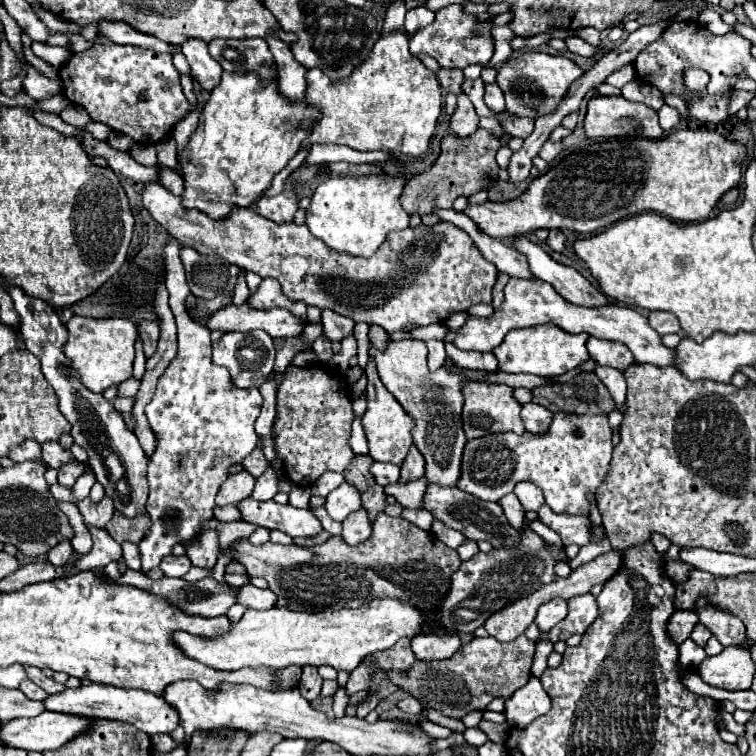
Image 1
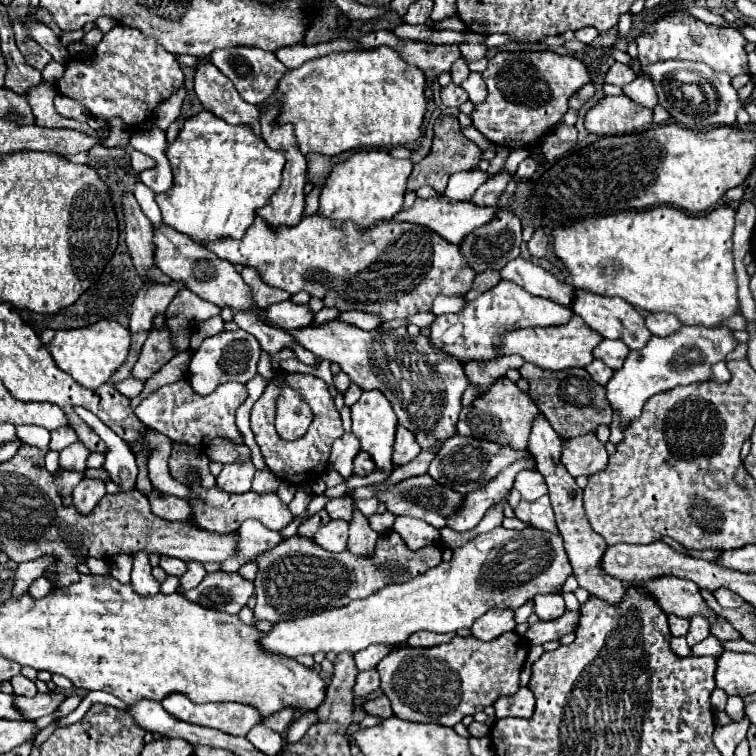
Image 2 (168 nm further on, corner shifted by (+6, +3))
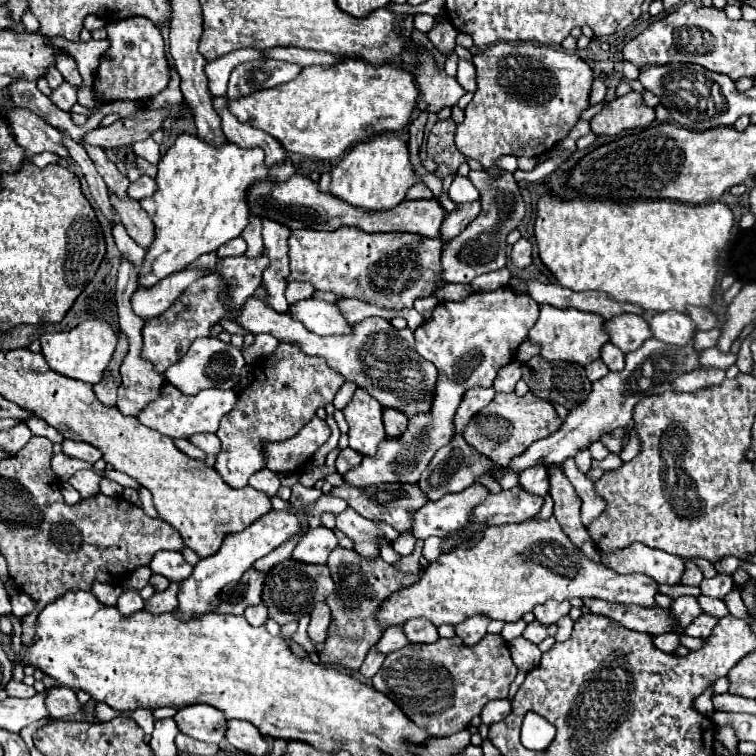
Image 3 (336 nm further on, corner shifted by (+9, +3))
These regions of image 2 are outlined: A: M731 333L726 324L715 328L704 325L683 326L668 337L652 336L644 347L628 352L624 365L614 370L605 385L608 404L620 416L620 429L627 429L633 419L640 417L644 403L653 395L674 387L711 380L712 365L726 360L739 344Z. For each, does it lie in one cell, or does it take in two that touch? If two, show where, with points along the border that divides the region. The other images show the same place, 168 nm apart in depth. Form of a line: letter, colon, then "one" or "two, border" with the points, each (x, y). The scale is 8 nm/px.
A: one

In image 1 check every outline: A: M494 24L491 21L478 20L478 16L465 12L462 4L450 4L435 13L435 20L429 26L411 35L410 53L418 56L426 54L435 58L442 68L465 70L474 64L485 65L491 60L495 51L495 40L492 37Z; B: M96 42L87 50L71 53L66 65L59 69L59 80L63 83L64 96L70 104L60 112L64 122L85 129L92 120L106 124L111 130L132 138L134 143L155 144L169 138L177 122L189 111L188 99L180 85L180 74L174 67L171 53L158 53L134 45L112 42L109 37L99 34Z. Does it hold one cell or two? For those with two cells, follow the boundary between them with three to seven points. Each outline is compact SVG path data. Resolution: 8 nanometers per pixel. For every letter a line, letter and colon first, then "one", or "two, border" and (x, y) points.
A: one
B: two, border (71, 103), (79, 105), (92, 119)

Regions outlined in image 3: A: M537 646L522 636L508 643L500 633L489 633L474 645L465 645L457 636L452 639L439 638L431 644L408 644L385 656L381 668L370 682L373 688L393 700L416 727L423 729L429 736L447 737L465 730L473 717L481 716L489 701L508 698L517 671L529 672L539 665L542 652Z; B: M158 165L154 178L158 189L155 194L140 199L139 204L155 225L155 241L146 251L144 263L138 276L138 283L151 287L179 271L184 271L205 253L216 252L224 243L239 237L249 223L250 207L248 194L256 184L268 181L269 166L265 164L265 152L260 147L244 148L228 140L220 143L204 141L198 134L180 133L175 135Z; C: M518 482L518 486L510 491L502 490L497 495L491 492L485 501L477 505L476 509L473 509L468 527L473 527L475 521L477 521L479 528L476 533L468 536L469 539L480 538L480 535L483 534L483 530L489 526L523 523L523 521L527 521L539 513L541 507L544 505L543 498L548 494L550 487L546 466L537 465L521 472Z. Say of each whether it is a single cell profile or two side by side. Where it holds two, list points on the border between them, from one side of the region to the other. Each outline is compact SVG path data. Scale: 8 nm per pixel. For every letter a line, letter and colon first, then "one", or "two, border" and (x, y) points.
A: two, border (508, 643), (512, 660), (518, 669)
B: one
C: two, border (518, 486), (530, 493), (542, 498)

